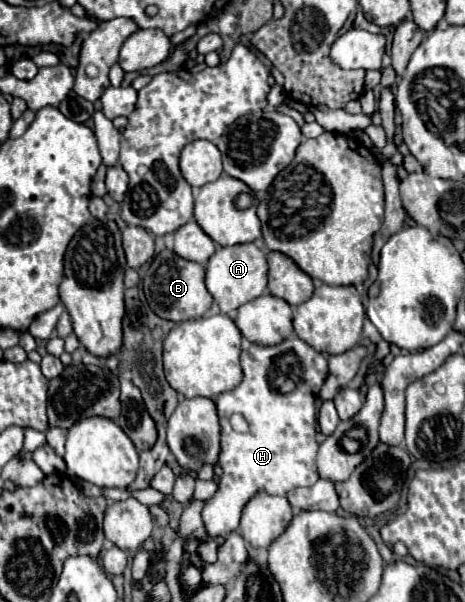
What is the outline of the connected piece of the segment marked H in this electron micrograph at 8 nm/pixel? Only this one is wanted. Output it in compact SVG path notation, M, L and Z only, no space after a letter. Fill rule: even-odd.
M290 336L280 344L274 346L260 346L252 344L240 356L244 380L230 392L222 392L216 398L220 426L222 426L222 452L218 464L222 466L224 474L218 478L216 494L204 502L202 522L210 538L222 538L234 532L240 524L240 514L246 502L260 490L268 494L284 496L286 492L298 486L312 486L320 476L316 472L316 396L328 378L328 362L322 354L318 354L312 346L302 342L298 336ZM242 414L250 428L248 432L234 432L230 426L230 416Z

